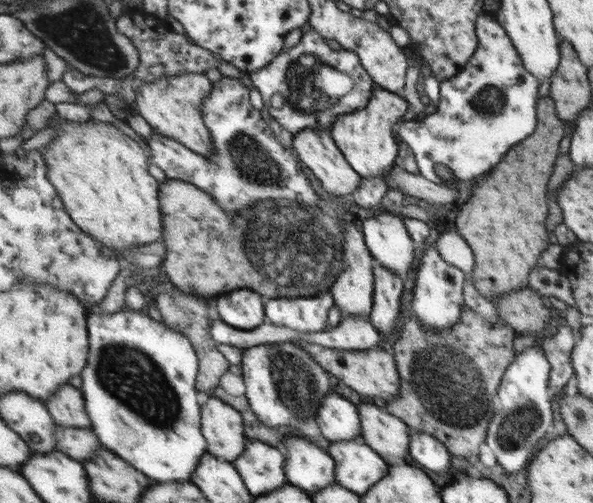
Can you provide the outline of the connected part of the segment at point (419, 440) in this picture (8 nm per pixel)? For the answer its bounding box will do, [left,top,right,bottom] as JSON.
[408,430,451,472]

